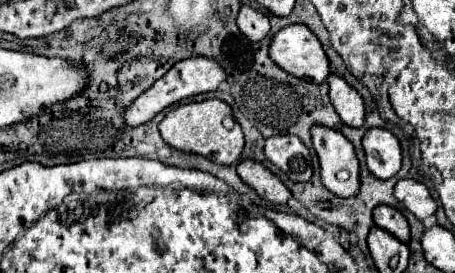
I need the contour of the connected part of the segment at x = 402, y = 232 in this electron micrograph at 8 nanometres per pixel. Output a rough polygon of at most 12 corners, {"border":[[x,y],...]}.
{"border":[[387,204],[373,210],[373,222],[409,242],[409,222]]}

